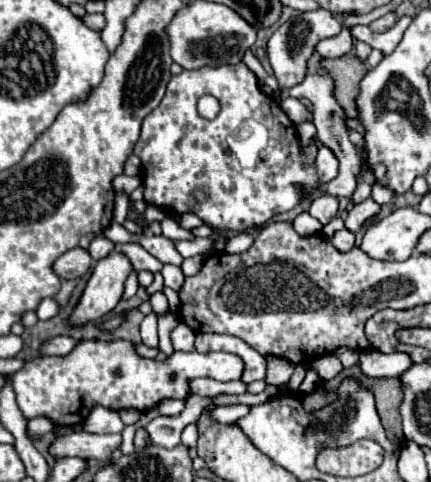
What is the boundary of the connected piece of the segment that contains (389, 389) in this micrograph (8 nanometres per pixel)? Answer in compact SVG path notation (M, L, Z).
M397 379L367 381L367 389L375 395L377 413L381 417L381 423L383 423L385 431L387 431L387 437L395 445L403 445L405 435L403 435L403 429L401 429L401 415L399 415L401 383Z

